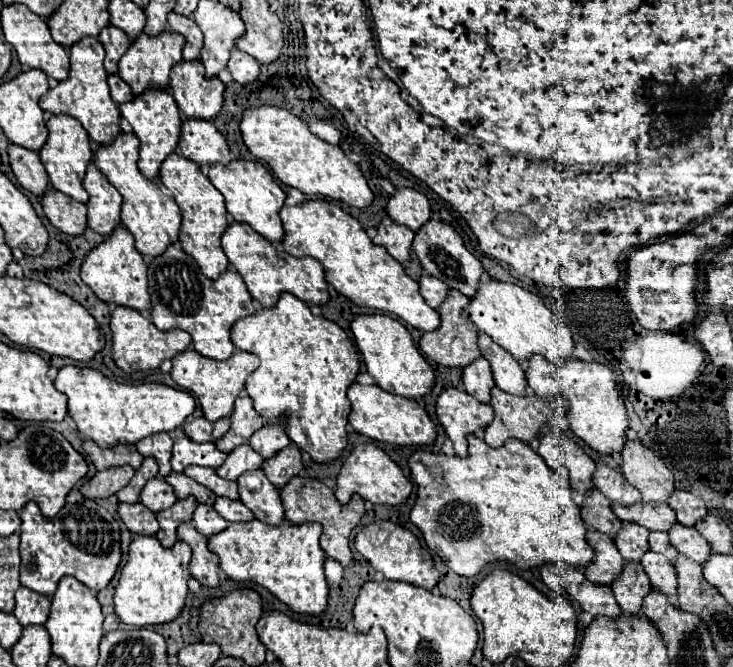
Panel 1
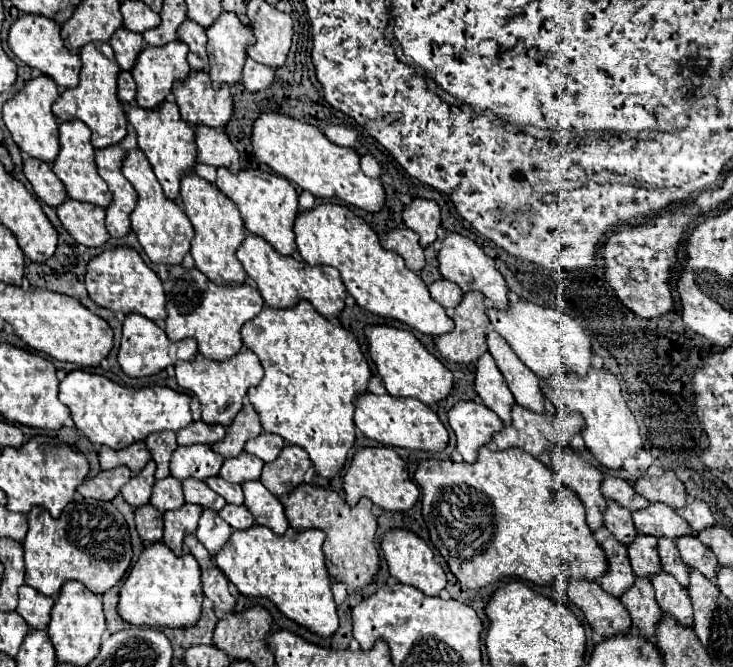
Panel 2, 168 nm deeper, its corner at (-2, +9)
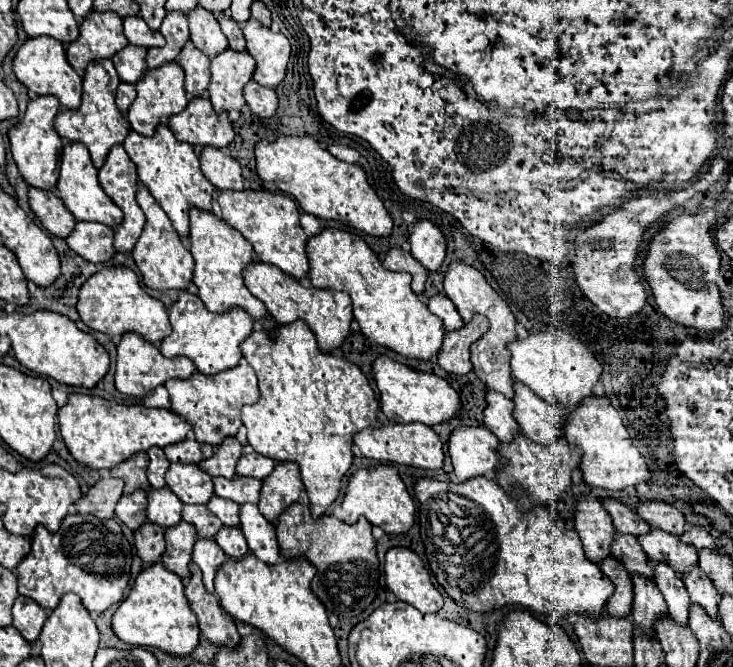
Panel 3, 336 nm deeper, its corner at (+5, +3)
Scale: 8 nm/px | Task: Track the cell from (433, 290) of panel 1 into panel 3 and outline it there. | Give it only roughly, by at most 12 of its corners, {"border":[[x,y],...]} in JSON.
{"border":[[433,295],[427,307],[447,331],[459,329],[463,319],[447,295]]}

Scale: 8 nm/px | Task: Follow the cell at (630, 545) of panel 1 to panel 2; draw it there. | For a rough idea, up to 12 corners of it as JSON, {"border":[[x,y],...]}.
{"border":[[638,535],[628,547],[636,577],[650,579],[662,571],[658,539]]}

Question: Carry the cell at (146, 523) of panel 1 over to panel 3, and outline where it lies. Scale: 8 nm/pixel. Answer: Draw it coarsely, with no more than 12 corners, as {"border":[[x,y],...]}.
{"border":[[143,523],[135,531],[135,547],[145,565],[165,551],[163,529]]}

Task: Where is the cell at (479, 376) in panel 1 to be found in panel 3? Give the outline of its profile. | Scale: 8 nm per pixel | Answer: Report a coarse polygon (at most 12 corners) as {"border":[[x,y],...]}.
{"border":[[487,389],[483,423],[511,441],[519,431],[513,401]]}

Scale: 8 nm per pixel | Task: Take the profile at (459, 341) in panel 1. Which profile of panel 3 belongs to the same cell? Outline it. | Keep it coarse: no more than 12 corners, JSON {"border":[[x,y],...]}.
{"border":[[487,317],[447,331],[437,363],[447,373],[473,369],[469,349],[487,331]]}

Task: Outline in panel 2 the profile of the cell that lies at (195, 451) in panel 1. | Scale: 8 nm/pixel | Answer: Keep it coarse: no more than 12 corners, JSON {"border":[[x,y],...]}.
{"border":[[178,447],[170,473],[176,479],[216,477],[224,459],[212,447]]}

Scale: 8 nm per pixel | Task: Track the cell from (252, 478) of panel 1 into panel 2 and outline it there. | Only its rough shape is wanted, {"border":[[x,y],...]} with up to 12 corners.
{"border":[[260,481],[242,485],[256,523],[286,535],[288,519],[278,497]]}

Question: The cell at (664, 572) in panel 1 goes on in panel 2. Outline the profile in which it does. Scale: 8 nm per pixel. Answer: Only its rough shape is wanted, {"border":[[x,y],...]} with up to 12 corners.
{"border":[[666,573],[654,575],[656,601],[668,617],[694,627],[686,589]]}

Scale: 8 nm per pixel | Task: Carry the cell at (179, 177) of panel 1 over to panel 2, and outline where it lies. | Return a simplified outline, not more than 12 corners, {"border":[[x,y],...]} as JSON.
{"border":[[198,175],[180,197],[196,237],[196,269],[246,283],[236,251],[246,227],[234,203]]}

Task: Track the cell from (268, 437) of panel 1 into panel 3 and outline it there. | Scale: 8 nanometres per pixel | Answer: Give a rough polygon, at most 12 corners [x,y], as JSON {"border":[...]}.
{"border":[[259,453],[243,455],[237,473],[263,481],[275,463]]}

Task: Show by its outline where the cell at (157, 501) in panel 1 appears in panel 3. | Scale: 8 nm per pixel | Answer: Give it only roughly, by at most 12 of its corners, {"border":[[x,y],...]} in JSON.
{"border":[[169,487],[147,493],[147,519],[163,529],[181,521]]}

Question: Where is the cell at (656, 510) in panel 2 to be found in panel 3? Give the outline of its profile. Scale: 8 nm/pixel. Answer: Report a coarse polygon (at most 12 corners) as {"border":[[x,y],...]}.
{"border":[[663,529],[637,541],[649,559],[677,575],[697,563],[697,549]]}

